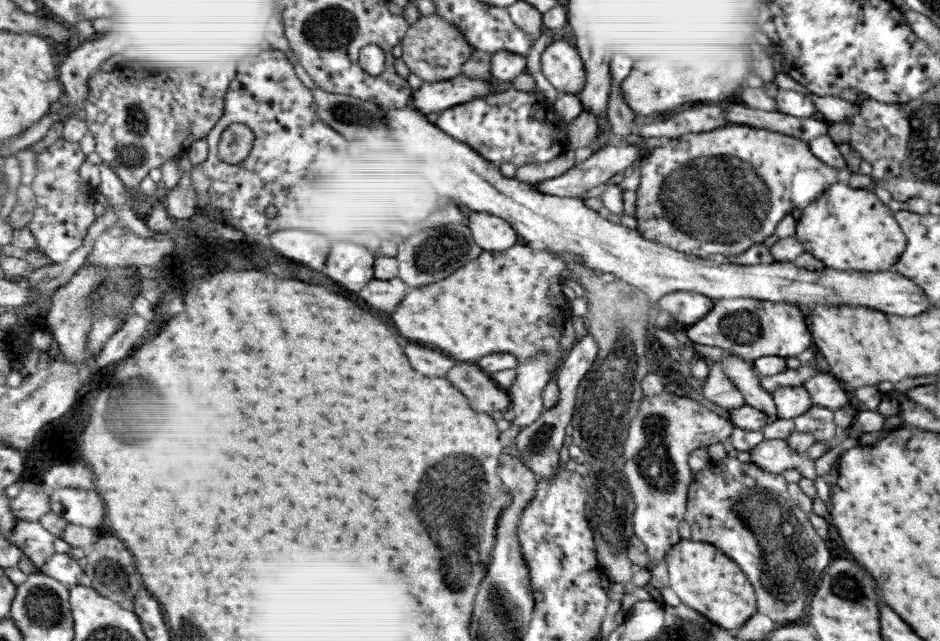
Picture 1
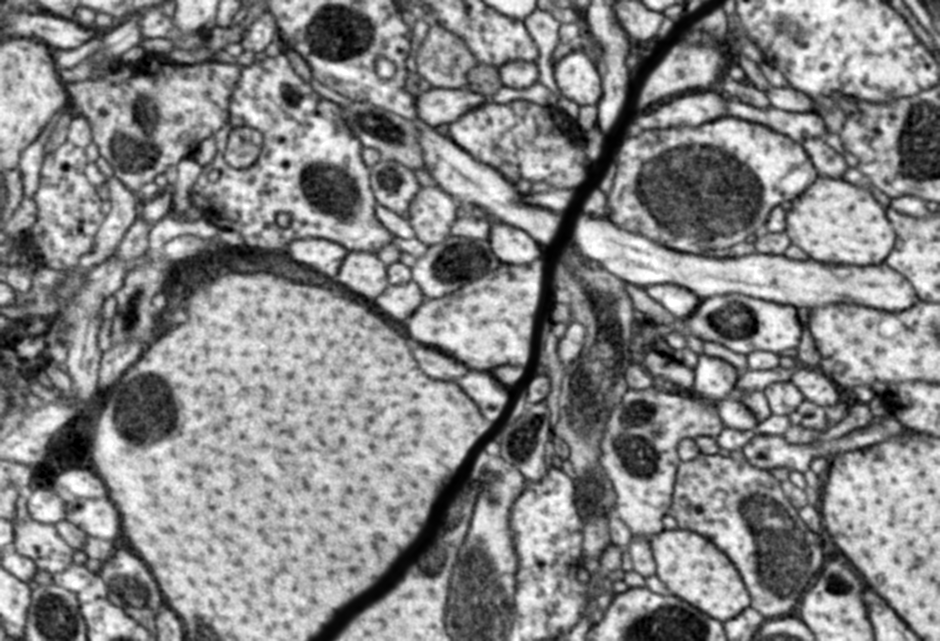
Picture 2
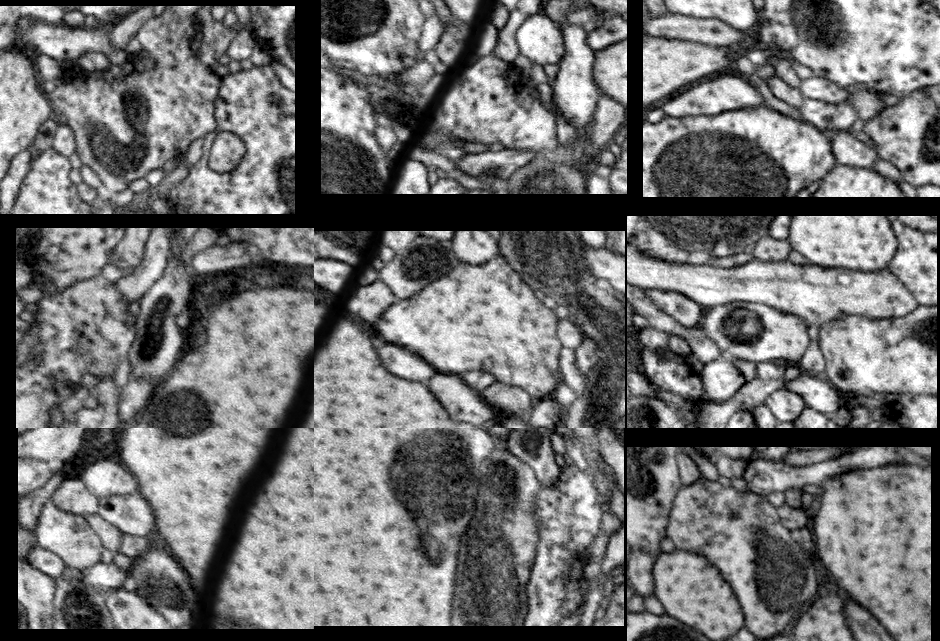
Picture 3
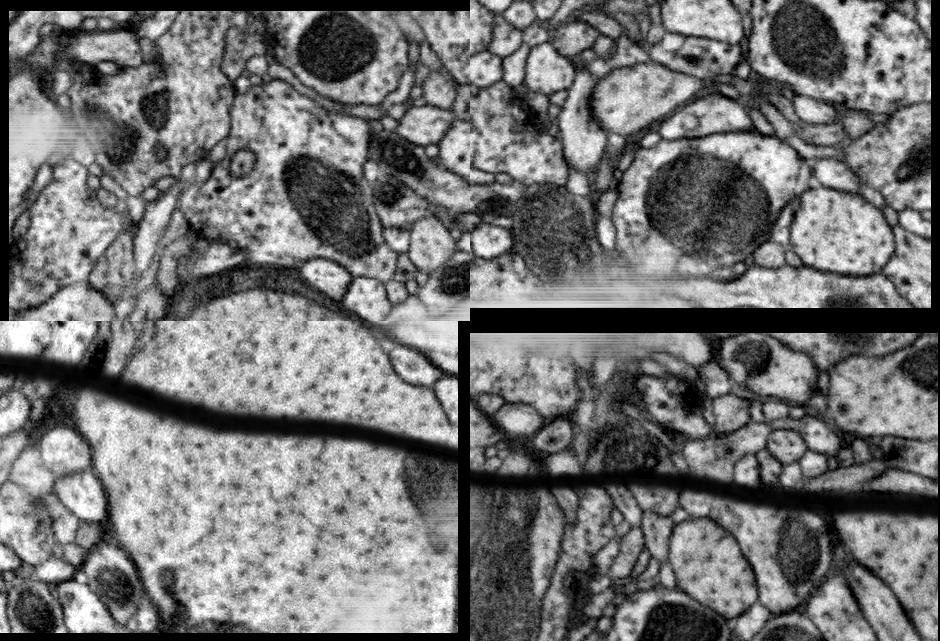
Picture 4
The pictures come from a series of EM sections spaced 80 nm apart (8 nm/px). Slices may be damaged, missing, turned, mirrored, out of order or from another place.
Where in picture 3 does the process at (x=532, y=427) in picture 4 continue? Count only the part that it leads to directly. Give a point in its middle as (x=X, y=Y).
(x=510, y=399)

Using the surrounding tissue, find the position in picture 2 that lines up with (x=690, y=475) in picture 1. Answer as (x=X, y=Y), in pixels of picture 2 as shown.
(x=676, y=467)

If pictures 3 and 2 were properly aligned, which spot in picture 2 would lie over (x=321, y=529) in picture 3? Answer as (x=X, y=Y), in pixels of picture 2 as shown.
(x=371, y=569)

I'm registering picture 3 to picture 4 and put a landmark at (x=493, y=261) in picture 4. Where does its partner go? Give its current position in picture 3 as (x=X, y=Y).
(x=481, y=269)

